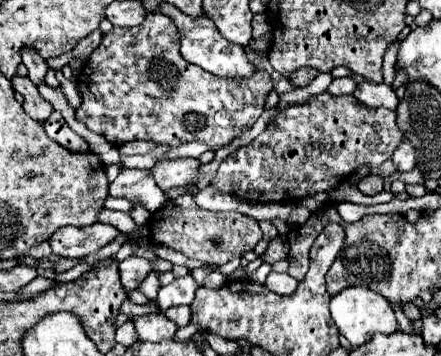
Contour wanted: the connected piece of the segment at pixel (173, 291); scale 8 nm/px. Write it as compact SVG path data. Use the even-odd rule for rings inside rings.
M185 275L185 277L175 279L173 283L161 287L161 289L159 289L159 297L157 297L159 309L161 309L161 311L167 311L169 307L191 303L193 297L195 297L197 287L199 287L199 285L193 281L191 275Z

